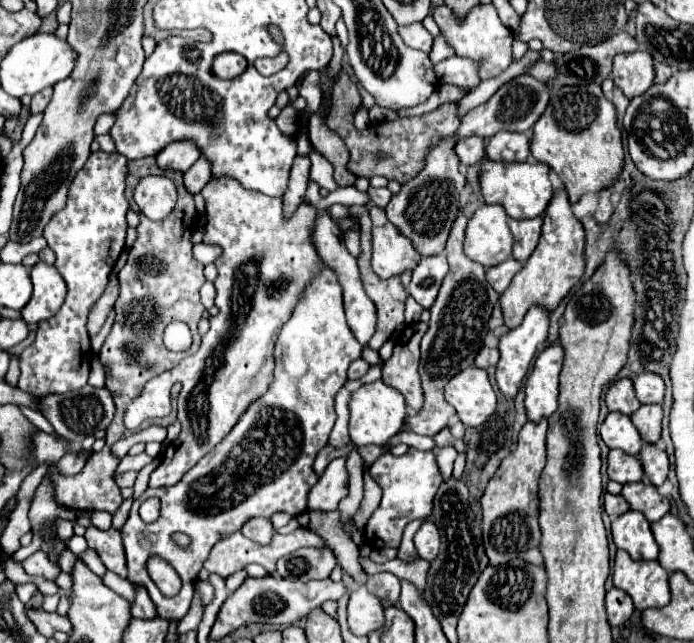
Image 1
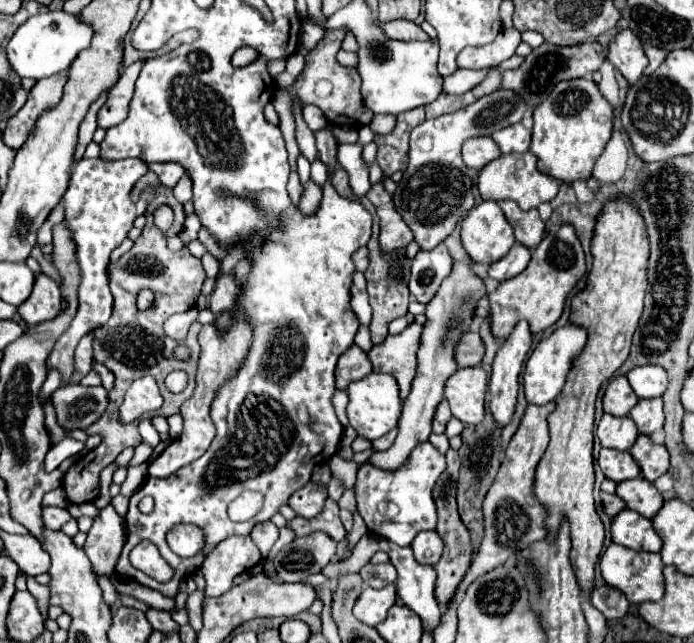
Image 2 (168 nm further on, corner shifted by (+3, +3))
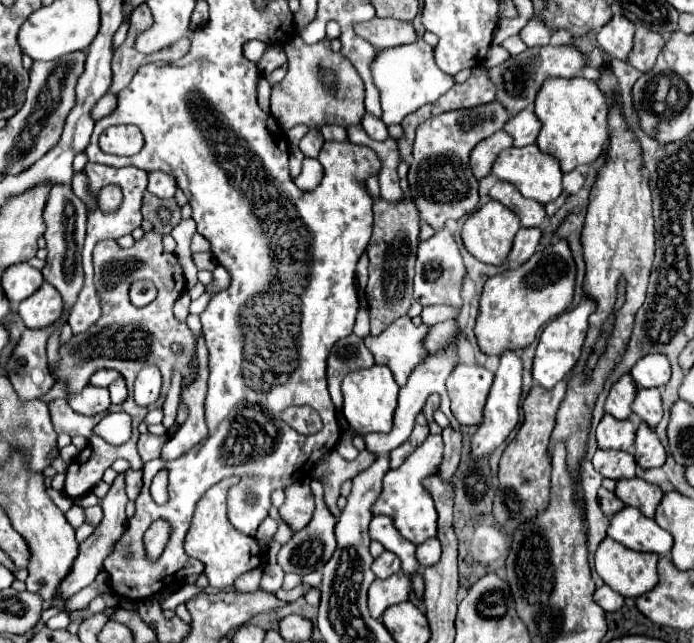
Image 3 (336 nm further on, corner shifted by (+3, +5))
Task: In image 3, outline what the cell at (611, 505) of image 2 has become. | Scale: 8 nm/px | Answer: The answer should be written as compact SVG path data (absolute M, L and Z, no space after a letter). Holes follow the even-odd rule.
M603 487L599 489L599 495L597 495L597 499L599 499L601 511L603 511L607 517L613 517L615 513L619 513L619 511L625 507L625 505L623 505L623 501L615 497L615 493L611 493L611 491L603 489Z

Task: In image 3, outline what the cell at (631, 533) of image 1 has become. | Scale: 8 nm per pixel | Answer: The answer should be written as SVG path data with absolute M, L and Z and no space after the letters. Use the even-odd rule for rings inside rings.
M623 507L609 525L607 535L627 549L633 551L649 551L657 555L665 555L671 551L673 537L669 531L657 527L657 523L645 517L635 507Z

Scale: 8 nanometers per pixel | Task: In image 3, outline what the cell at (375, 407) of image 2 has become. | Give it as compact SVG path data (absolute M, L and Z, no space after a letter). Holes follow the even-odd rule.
M373 365L369 369L351 371L343 383L343 415L357 433L389 433L393 427L393 413L397 409L399 385L393 379L393 373L385 365Z

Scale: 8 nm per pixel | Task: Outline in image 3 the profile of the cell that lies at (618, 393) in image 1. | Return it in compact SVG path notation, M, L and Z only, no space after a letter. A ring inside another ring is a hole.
M623 375L609 391L605 401L605 411L617 419L631 417L631 403L637 395L637 385L631 375Z

